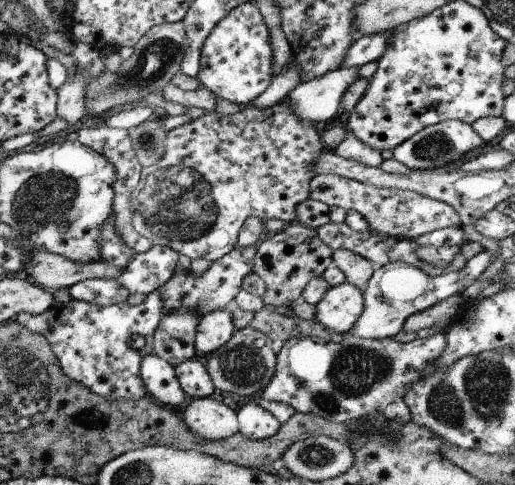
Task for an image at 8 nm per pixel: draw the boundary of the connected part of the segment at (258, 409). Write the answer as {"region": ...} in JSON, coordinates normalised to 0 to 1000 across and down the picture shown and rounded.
{"region":[[[497,823],[468,829],[460,843],[460,864],[466,893],[489,907],[524,903],[546,878],[546,870],[522,845],[513,845]]]}

